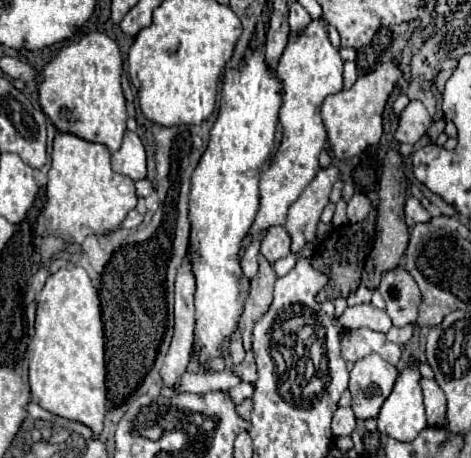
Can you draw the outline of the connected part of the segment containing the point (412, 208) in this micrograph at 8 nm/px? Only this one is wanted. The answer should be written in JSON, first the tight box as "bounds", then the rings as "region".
{"bounds":[406,197,430,229],"region":[[[416,197],[406,199],[406,225],[412,229],[416,223],[430,221],[430,213],[422,207],[422,203]]]}

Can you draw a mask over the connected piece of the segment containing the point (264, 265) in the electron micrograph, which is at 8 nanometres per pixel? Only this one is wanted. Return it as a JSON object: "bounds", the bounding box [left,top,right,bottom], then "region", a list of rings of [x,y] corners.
{"bounds":[239,257,276,351],"region":[[[258,257],[258,273],[252,279],[250,287],[250,297],[244,305],[244,313],[239,321],[239,330],[244,339],[244,349],[250,351],[252,348],[252,331],[254,323],[266,313],[272,301],[272,291],[274,291],[274,281],[276,281],[276,271],[272,265],[266,261],[266,257]]]}

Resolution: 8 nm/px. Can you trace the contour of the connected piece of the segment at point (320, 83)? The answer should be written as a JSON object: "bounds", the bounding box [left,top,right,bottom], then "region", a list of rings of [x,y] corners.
{"bounds":[242,17,342,251],"region":[[[324,17],[312,19],[298,33],[290,31],[286,49],[276,67],[276,77],[282,83],[282,89],[280,89],[282,143],[272,163],[260,177],[260,209],[250,229],[250,235],[244,239],[242,251],[250,243],[252,233],[256,233],[258,229],[270,229],[274,225],[286,223],[288,207],[298,199],[298,195],[306,189],[306,185],[318,173],[318,155],[328,139],[322,117],[320,117],[320,107],[326,95],[342,91],[342,59],[340,59],[338,49],[328,39]]]}

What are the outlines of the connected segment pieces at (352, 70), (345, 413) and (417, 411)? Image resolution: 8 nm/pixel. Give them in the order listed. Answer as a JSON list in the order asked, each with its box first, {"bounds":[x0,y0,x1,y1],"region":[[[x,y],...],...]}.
[{"bounds":[344,61,356,89],"region":[[[346,61],[344,63],[344,89],[350,89],[356,81],[356,63],[354,61]]]},{"bounds":[332,407,356,437],"region":[[[338,407],[334,417],[332,417],[332,433],[334,437],[342,437],[342,435],[350,435],[356,427],[356,417],[354,411],[350,407]]]},{"bounds":[378,357,426,441],"region":[[[410,357],[408,365],[398,371],[394,389],[378,413],[378,431],[382,435],[412,441],[426,427],[420,379],[418,361]]]}]

